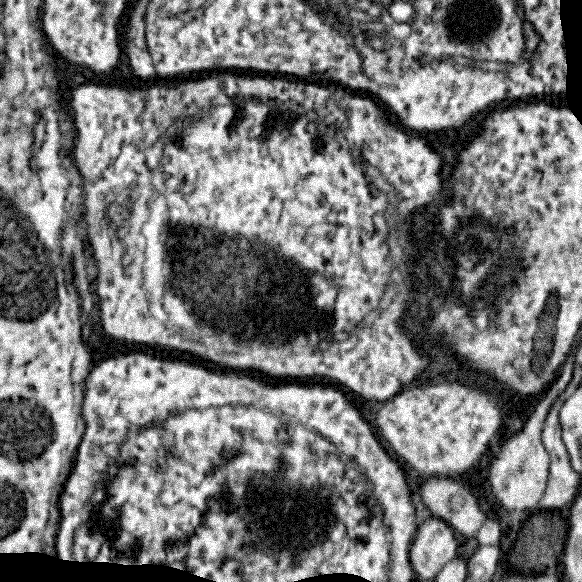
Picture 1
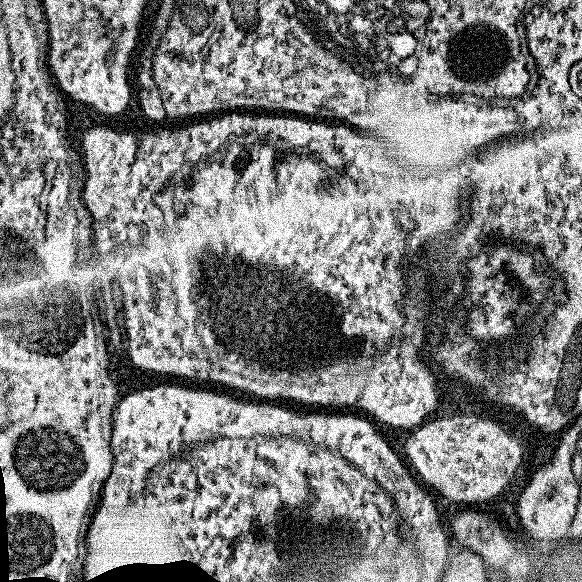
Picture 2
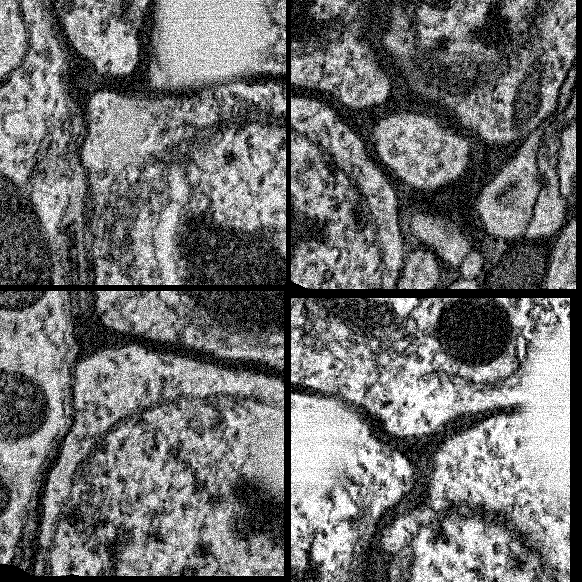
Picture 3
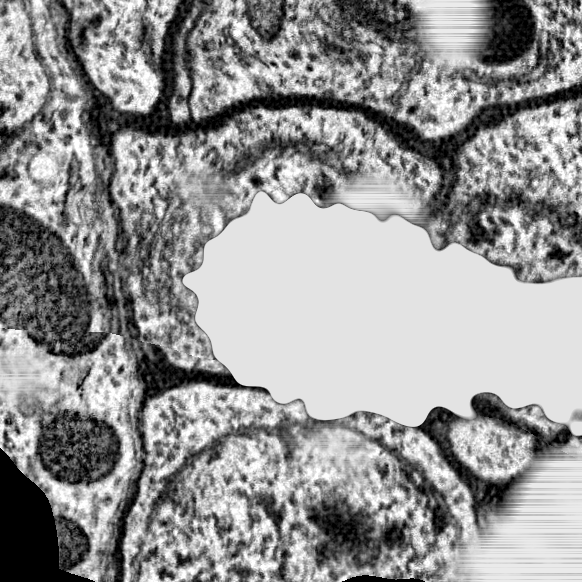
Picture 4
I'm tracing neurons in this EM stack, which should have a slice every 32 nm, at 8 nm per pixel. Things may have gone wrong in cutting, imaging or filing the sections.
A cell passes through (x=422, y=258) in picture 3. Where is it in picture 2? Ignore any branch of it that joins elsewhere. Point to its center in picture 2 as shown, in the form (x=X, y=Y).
(x=465, y=575)

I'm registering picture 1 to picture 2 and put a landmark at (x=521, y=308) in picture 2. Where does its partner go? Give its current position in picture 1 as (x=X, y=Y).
(x=495, y=280)

